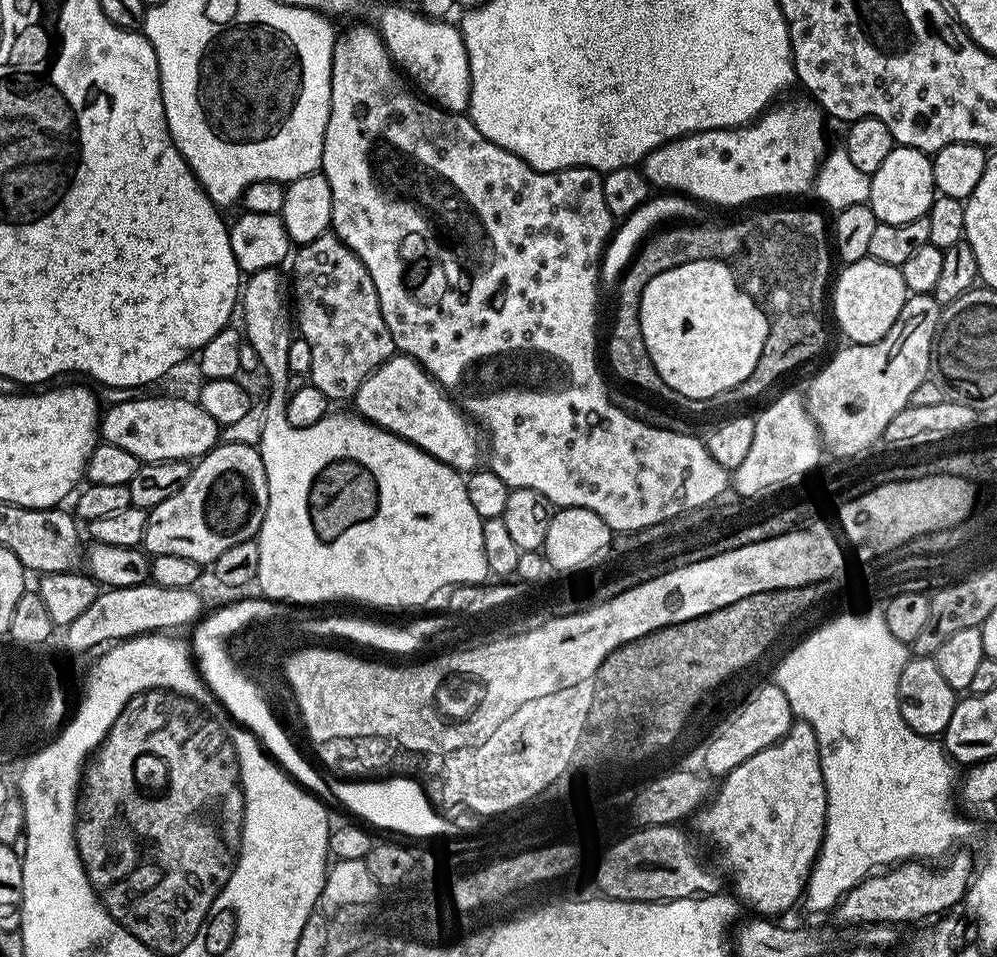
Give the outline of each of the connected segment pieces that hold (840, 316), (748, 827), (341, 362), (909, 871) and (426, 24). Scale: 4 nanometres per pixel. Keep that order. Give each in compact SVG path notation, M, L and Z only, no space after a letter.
M865 258L841 267L840 277L835 277L830 292L830 308L836 311L836 324L844 331L845 341L854 344L873 344L878 342L898 322L902 306L909 298L906 282L894 266Z
M797 719L781 740L758 750L746 762L734 766L719 781L714 795L695 813L696 828L720 851L720 860L732 879L731 891L737 901L749 904L753 913L764 918L780 918L783 912L801 903L808 875L824 841L824 823L828 813L826 786L822 778L818 738L814 726Z
M331 230L314 238L314 242L299 245L291 264L290 288L294 293L294 306L296 302L294 324L302 339L310 342L310 383L322 390L330 402L351 401L362 382L366 382L366 378L370 378L370 374L374 374L374 370L378 370L378 366L386 363L396 352L394 338L382 318L378 290L374 290L374 278L370 278L366 266L362 266L350 246L343 244Z
M953 851L939 866L928 862L905 862L869 874L840 899L834 909L834 917L838 923L853 929L870 924L901 926L912 924L915 920L927 921L955 909L952 907L967 897L968 885L974 875L971 854L960 851Z
M388 8L380 16L378 31L393 60L429 101L435 102L445 112L464 114L468 111L472 85L468 55L459 27L455 23L444 23L448 22L429 18L416 10L411 12L408 8Z

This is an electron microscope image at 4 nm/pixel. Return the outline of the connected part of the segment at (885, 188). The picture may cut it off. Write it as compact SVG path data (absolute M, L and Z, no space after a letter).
M892 148L886 162L882 162L882 166L878 166L878 170L871 173L870 179L872 185L867 205L881 224L905 224L914 222L914 218L927 216L933 198L938 195L932 156L919 152L917 148Z

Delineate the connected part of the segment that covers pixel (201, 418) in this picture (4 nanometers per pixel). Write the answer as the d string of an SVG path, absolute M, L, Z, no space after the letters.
M159 394L160 396L144 396L133 400L121 399L120 404L116 404L112 409L103 413L100 421L99 435L107 443L114 446L122 446L122 450L130 450L134 458L138 458L145 464L154 462L170 462L171 460L195 461L197 458L205 456L210 449L216 447L221 439L220 432L222 426L195 399L181 398L176 394Z

